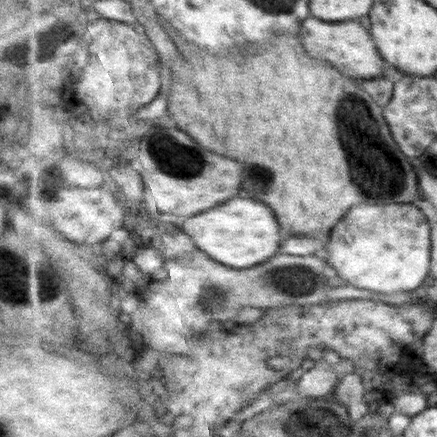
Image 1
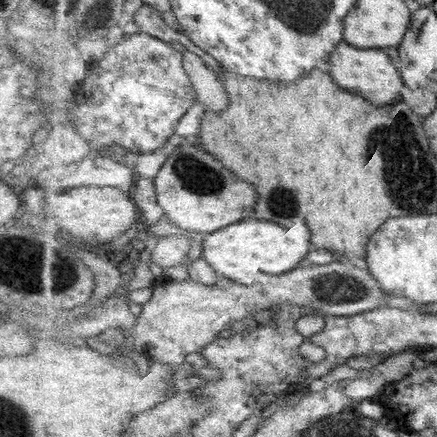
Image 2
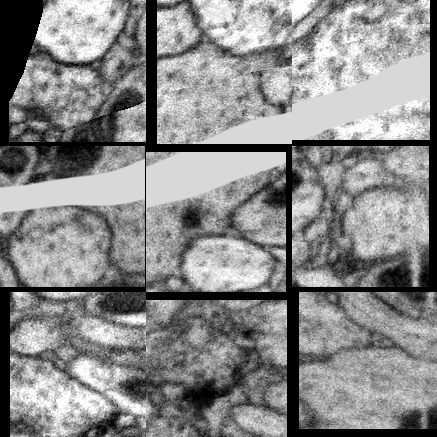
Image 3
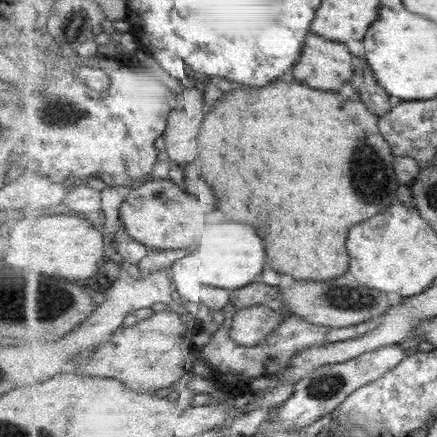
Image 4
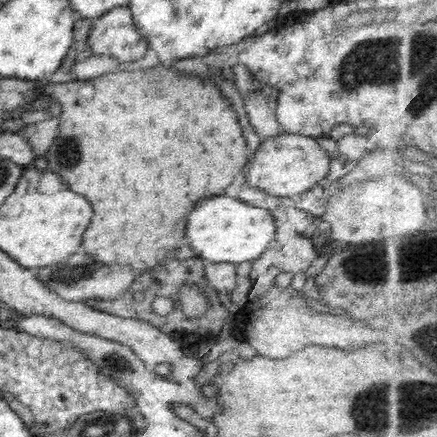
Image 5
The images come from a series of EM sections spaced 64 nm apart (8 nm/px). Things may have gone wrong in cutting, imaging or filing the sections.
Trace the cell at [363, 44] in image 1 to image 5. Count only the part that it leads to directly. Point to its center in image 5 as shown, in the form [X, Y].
[112, 35]

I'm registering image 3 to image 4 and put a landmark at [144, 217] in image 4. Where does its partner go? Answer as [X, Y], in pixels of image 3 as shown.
[305, 202]

